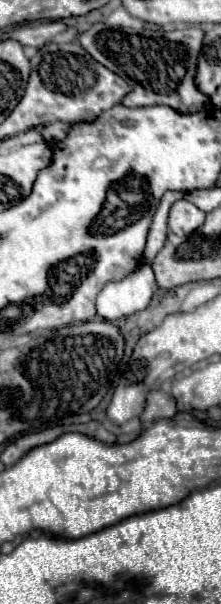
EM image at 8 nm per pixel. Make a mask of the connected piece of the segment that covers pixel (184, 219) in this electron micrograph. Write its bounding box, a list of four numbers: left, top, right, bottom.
[169,199,205,235]

